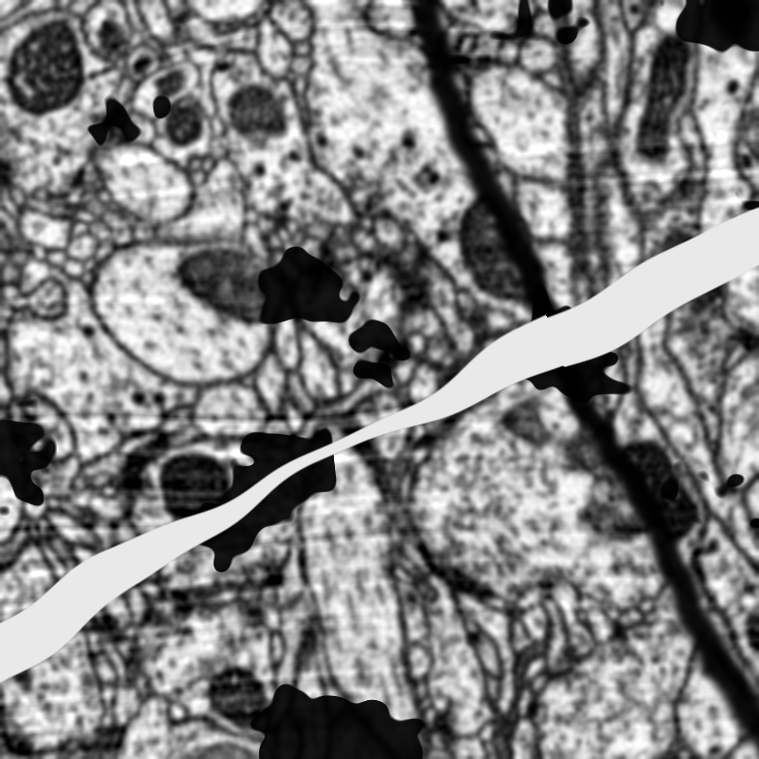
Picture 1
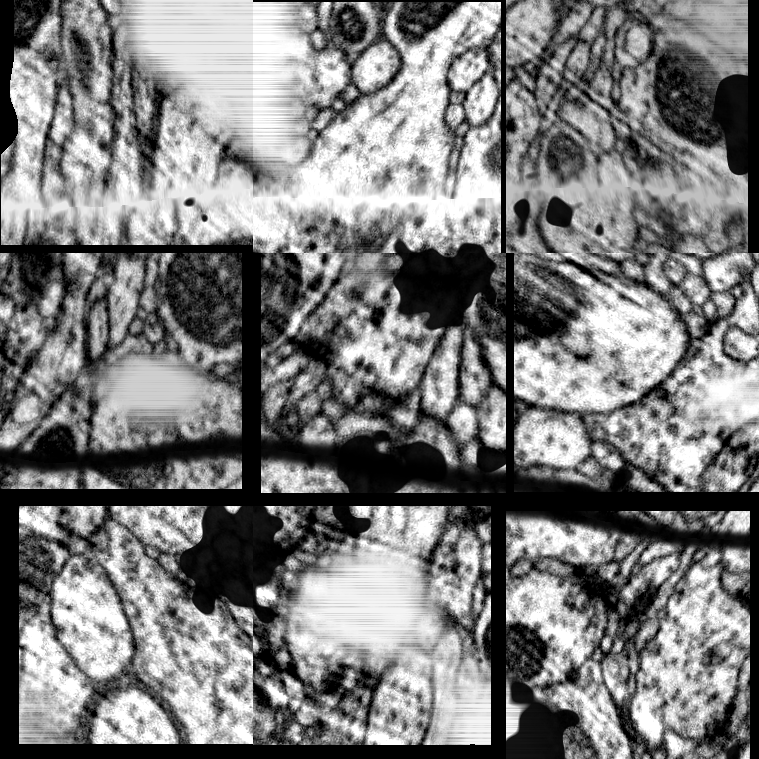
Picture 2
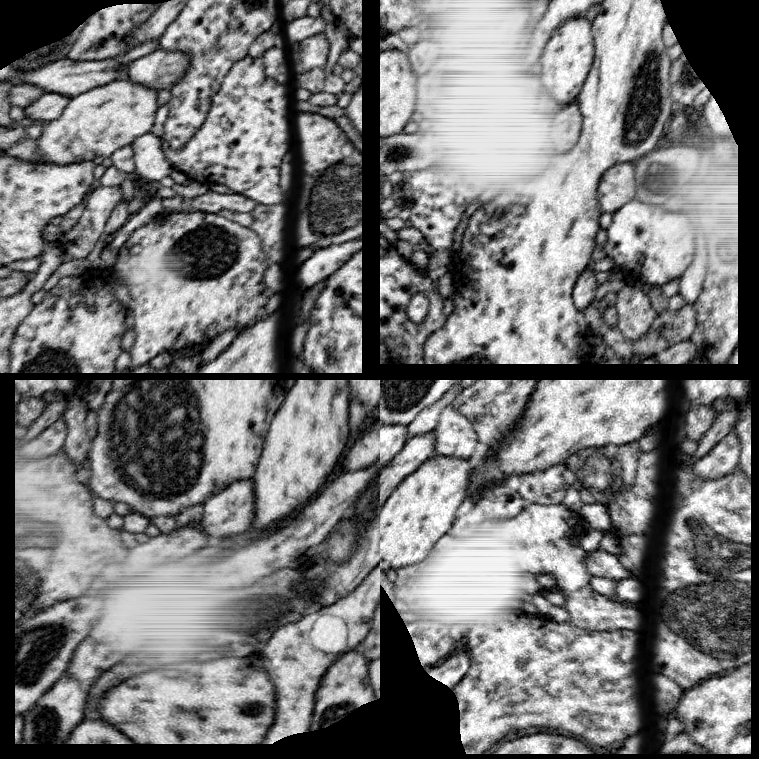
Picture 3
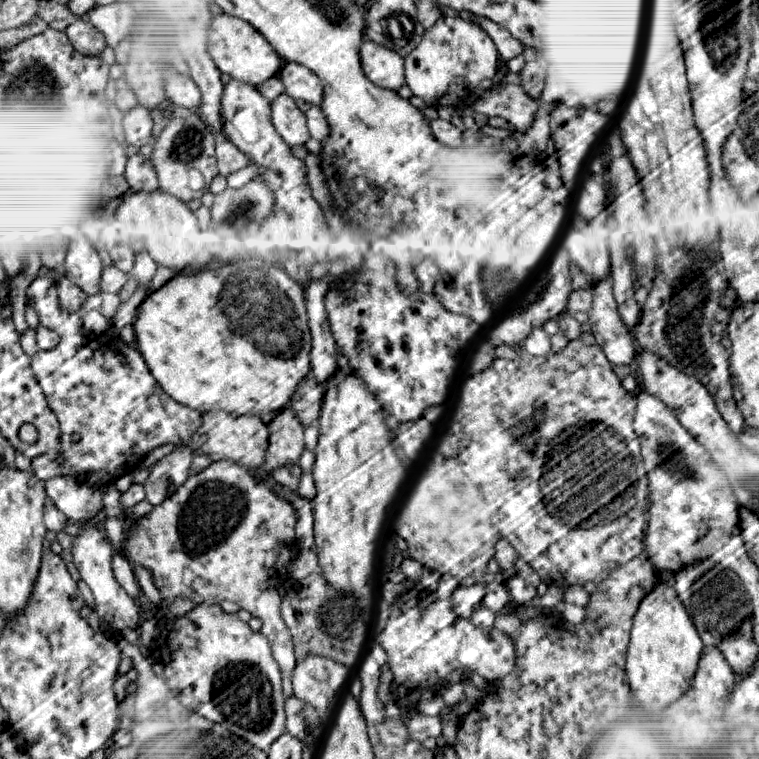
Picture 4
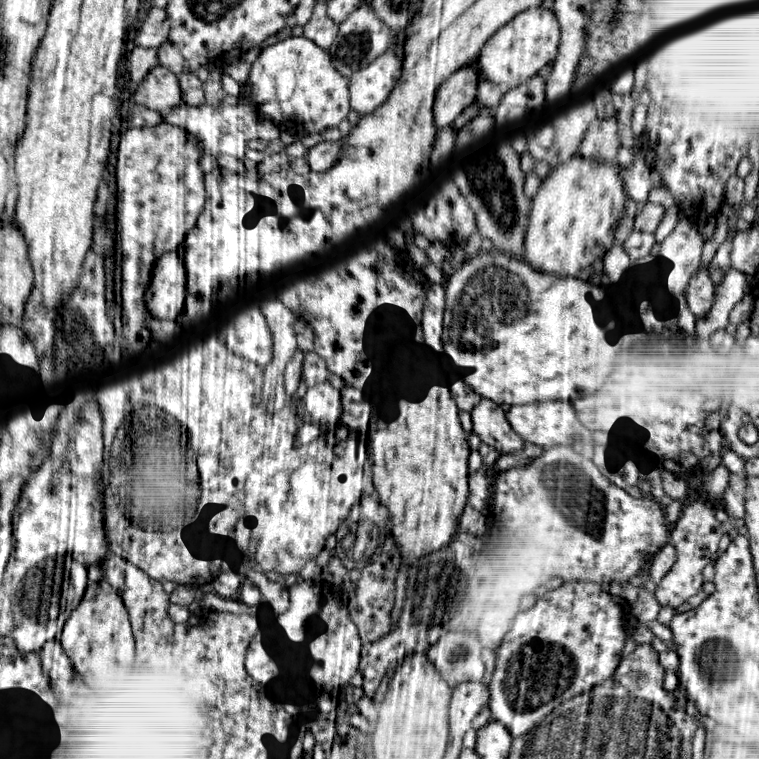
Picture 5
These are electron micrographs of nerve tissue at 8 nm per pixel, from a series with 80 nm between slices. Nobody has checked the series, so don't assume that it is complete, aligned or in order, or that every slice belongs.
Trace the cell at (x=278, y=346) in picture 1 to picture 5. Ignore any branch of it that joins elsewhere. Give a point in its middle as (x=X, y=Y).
(x=465, y=397)

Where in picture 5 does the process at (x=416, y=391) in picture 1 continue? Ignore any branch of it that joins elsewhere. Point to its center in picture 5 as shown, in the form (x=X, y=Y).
(x=325, y=403)

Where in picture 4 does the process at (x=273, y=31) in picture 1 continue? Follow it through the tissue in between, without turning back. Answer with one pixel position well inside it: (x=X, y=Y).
(x=289, y=120)

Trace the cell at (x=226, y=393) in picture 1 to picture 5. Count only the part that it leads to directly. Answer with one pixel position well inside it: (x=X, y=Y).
(x=545, y=423)

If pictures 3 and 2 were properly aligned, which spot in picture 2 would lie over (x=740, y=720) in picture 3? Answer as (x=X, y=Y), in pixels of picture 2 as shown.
(x=27, y=484)

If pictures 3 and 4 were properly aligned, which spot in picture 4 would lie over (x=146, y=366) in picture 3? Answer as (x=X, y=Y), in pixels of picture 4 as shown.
(x=280, y=602)

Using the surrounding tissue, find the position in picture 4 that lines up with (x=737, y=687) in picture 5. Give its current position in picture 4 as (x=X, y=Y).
(x=64, y=719)

